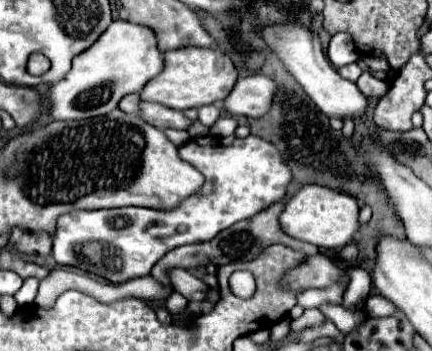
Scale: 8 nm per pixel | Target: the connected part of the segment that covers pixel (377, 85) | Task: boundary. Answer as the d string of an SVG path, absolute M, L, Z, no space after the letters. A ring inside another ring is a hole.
M362 72L362 76L358 78L356 86L358 86L360 90L364 90L364 94L366 94L368 100L380 100L380 98L386 94L390 82L388 82L388 80L378 80L378 78L374 78L370 72Z

